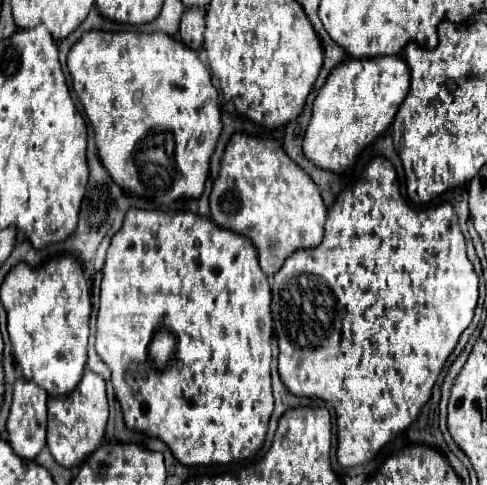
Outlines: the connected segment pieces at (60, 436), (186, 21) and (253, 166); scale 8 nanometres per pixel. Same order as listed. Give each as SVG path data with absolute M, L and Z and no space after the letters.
M85 369L81 383L75 387L71 395L65 397L49 397L47 401L49 411L49 425L47 425L47 447L55 461L61 467L77 467L79 463L93 453L93 449L99 447L107 419L109 419L109 405L107 405L107 393L105 393L105 381L101 375L93 373L91 369Z
M187 7L179 27L181 41L189 49L199 51L203 45L203 29L205 29L205 7Z
M235 133L221 157L219 177L213 183L209 201L211 201L211 219L219 227L241 233L253 241L259 253L259 265L263 273L269 277L281 269L283 261L293 251L317 247L323 241L327 209L321 201L321 193L317 193L317 185L313 185L313 179L309 179L309 175L289 159L281 143L273 139L259 139L245 133Z

